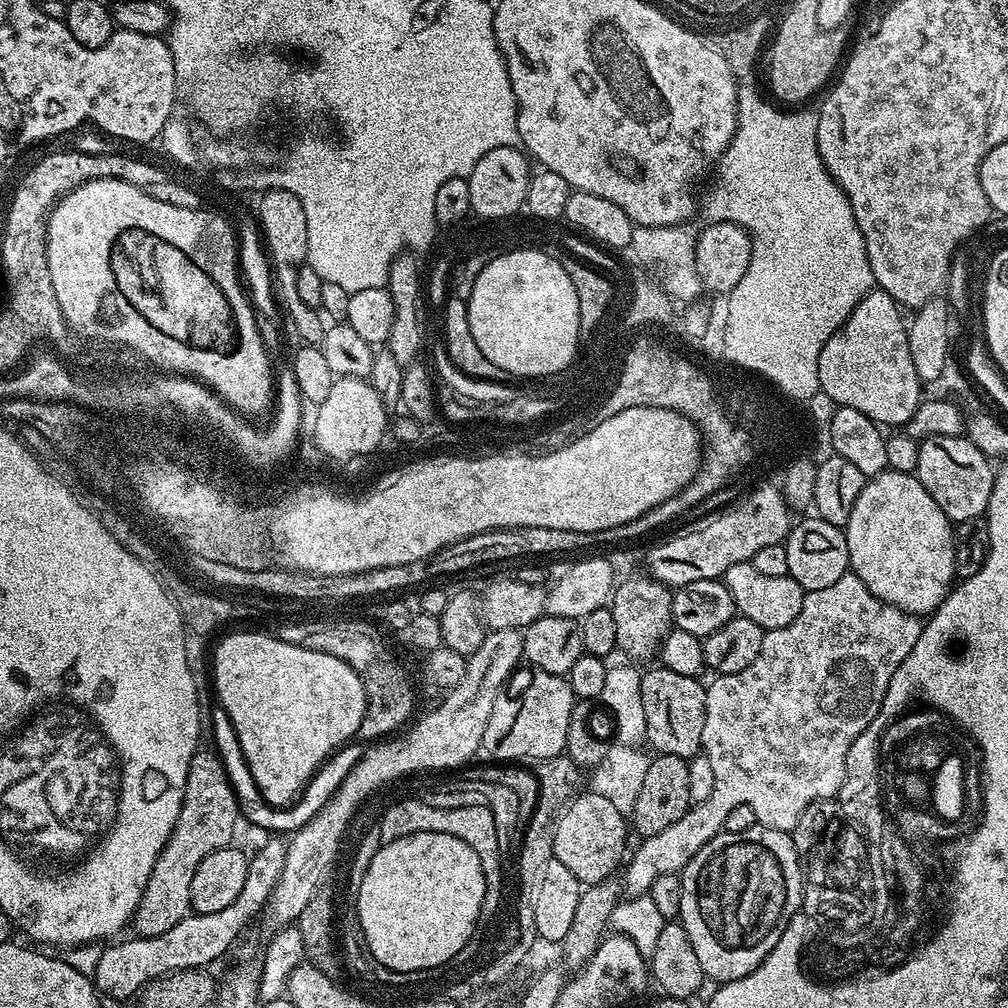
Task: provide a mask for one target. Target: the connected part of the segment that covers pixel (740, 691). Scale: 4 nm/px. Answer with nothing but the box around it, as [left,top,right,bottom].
[622,574,921,897]

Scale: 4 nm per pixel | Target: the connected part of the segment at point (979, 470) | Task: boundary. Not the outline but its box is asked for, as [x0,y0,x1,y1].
[916,436,995,523]

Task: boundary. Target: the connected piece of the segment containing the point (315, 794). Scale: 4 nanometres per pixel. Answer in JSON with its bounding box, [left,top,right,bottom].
[212,707,362,834]

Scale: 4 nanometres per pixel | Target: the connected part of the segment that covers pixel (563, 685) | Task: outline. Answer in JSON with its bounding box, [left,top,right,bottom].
[483,670,574,762]

